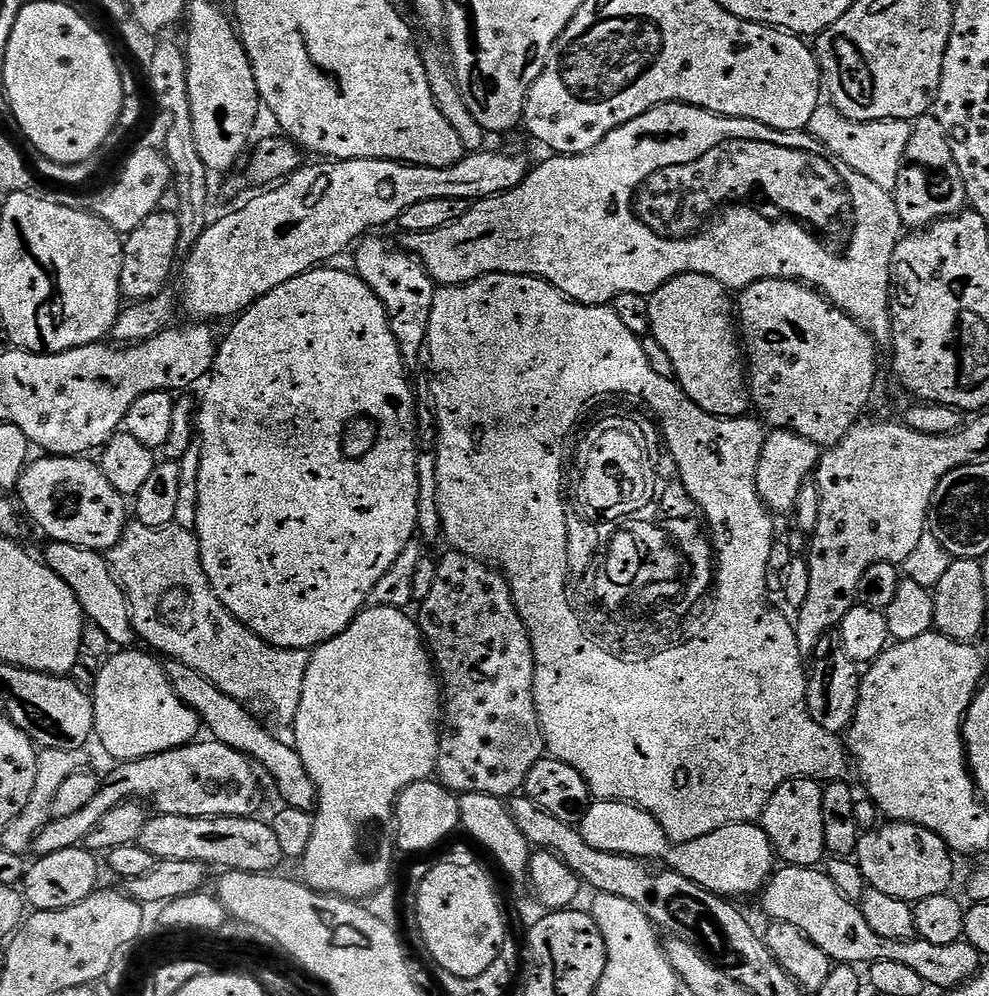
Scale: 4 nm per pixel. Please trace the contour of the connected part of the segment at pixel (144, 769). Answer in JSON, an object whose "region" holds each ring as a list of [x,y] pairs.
{"region":[[[205,738],[201,744],[189,742],[157,756],[120,762],[115,767],[108,777],[103,777],[94,798],[76,814],[50,819],[32,840],[33,857],[83,845],[94,826],[119,804],[149,800],[161,816],[252,816],[260,804],[260,780],[253,761],[243,752],[211,738]]]}

